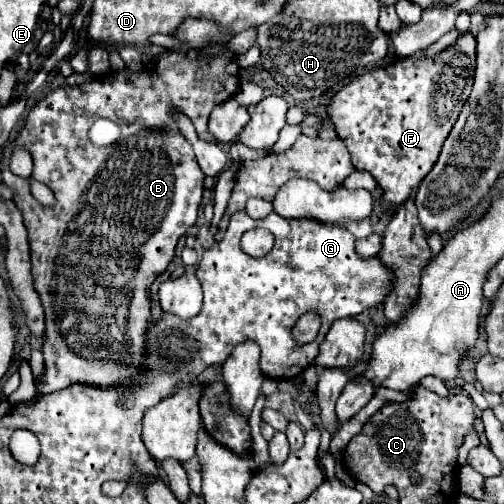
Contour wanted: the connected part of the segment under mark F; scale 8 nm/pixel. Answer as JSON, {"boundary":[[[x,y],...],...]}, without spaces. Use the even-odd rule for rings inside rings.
{"boundary":[[[464,34],[460,36],[460,40],[456,40],[456,44],[452,44],[452,48],[440,52],[440,56],[426,56],[422,52],[416,52],[412,56],[406,56],[404,60],[388,64],[386,68],[376,68],[358,76],[332,96],[330,104],[326,106],[328,118],[332,120],[336,134],[346,142],[354,168],[370,172],[378,186],[384,190],[382,210],[386,214],[394,214],[398,204],[414,196],[424,176],[428,176],[428,172],[436,164],[440,148],[448,132],[452,130],[466,96],[472,90],[474,68],[476,40],[472,34]]]}

